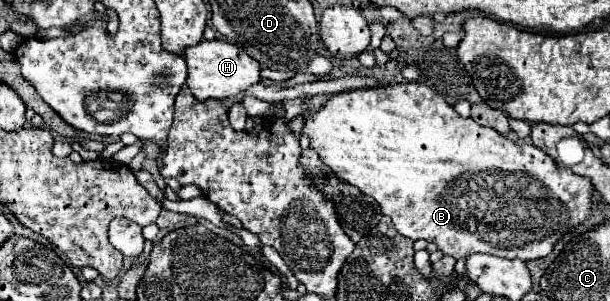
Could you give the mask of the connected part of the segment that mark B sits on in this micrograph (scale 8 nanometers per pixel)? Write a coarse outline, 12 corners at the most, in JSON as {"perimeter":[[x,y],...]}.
{"perimeter":[[427,85],[341,91],[301,133],[397,231],[545,257],[593,183]]}

